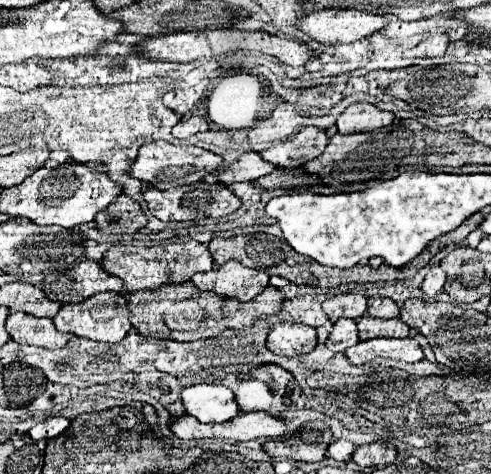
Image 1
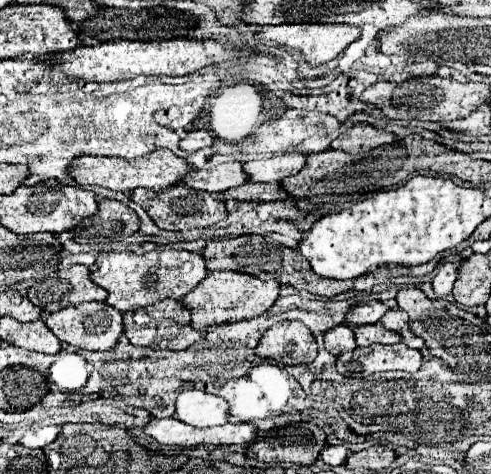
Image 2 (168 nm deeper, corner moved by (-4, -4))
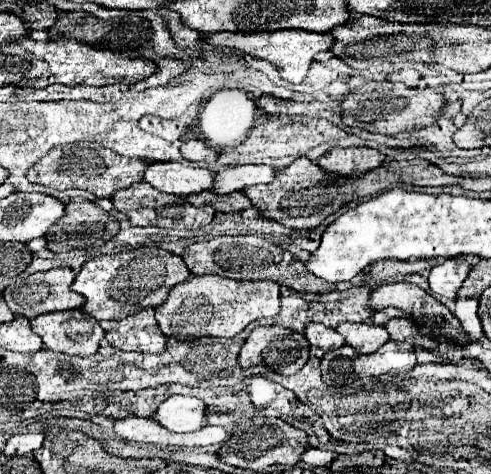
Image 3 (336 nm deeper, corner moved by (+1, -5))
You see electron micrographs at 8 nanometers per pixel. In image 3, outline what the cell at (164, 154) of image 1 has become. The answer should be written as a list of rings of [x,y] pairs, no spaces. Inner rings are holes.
[[[73,143],[49,149],[37,163],[33,163],[27,171],[27,179],[31,183],[39,183],[57,191],[65,189],[85,189],[95,197],[109,197],[119,189],[127,189],[133,183],[143,179],[143,173],[149,163],[141,159],[127,159],[111,149],[105,149],[97,143]]]

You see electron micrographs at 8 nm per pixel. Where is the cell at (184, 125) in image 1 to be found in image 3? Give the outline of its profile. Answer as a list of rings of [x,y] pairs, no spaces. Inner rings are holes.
[[[191,139],[181,145],[181,155],[187,161],[205,161],[205,163],[215,163],[217,161],[217,151],[211,147],[205,147],[203,141]]]

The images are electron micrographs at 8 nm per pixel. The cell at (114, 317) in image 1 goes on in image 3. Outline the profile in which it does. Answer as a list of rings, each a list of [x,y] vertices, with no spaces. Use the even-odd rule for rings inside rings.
[[[81,309],[43,313],[31,319],[31,329],[43,339],[45,349],[81,357],[93,355],[93,351],[99,349],[99,341],[105,337],[99,321]]]

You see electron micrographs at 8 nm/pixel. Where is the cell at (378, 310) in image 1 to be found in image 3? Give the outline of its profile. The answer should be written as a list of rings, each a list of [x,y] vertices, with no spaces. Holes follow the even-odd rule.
[[[391,319],[385,329],[389,331],[393,341],[407,341],[411,343],[415,349],[427,349],[427,351],[437,351],[439,343],[431,337],[419,331],[419,327],[409,321],[409,319]]]

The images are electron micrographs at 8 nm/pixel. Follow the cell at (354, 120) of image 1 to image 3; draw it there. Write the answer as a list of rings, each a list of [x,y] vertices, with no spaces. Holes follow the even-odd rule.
[[[347,147],[347,149],[331,149],[325,153],[317,165],[331,175],[345,175],[345,177],[361,177],[371,169],[383,167],[385,155],[375,149],[365,147]]]

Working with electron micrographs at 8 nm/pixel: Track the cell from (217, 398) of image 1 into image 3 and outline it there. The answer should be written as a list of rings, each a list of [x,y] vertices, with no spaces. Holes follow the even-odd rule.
[[[173,395],[157,407],[151,419],[157,419],[157,423],[173,433],[197,431],[205,425],[205,405],[195,397]]]

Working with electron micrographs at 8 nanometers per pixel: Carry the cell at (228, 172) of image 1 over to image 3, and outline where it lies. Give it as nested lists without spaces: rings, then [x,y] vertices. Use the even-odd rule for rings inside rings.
[[[151,163],[145,169],[143,181],[155,189],[171,195],[185,197],[189,193],[201,193],[213,187],[213,171],[199,169],[183,163]]]

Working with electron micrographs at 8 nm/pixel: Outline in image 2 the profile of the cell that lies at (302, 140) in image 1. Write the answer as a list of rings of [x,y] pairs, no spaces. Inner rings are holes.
[[[286,152],[286,154],[272,154],[244,164],[244,170],[250,174],[252,182],[282,182],[288,176],[294,176],[302,170],[306,162],[304,152]]]

